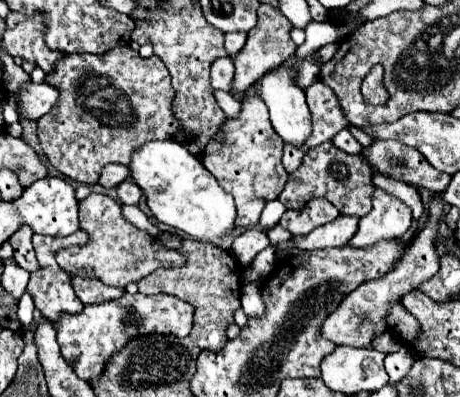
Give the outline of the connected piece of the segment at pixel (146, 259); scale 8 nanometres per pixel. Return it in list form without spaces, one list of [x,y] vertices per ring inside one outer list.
[[[90,193],[78,203],[80,209],[80,229],[88,233],[88,243],[82,247],[66,247],[56,253],[56,263],[68,275],[96,277],[112,287],[126,287],[128,283],[138,283],[156,269],[166,267],[184,267],[186,257],[180,251],[170,251],[156,243],[154,237],[136,229],[130,221],[124,219],[120,205],[102,193]]]

